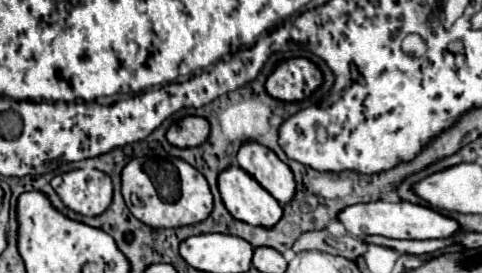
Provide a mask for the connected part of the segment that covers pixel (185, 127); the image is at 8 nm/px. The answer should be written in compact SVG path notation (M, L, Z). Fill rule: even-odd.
M188 115L168 127L166 139L176 147L196 147L206 141L208 133L210 133L210 125L204 117Z

